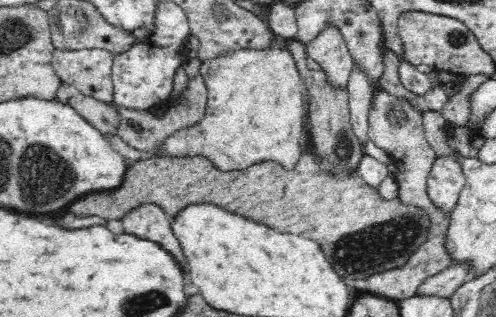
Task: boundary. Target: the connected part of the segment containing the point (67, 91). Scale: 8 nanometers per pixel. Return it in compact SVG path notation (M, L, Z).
M61 82L58 89L57 101L70 105L89 125L92 125L104 136L108 137L117 135L117 128L122 123L118 109L79 93L74 87Z

